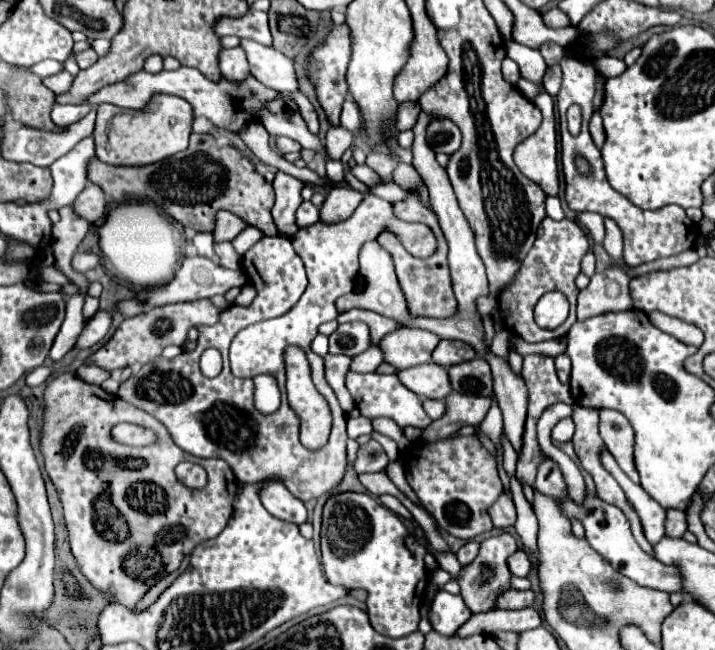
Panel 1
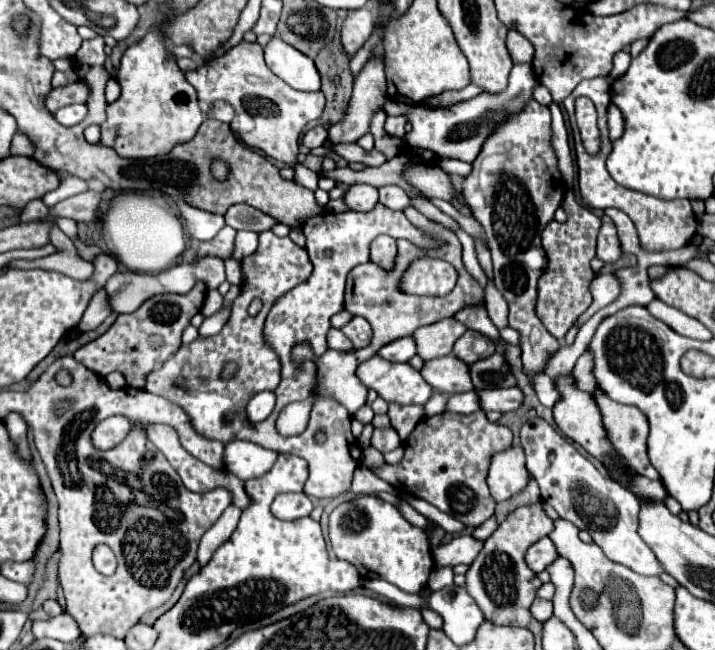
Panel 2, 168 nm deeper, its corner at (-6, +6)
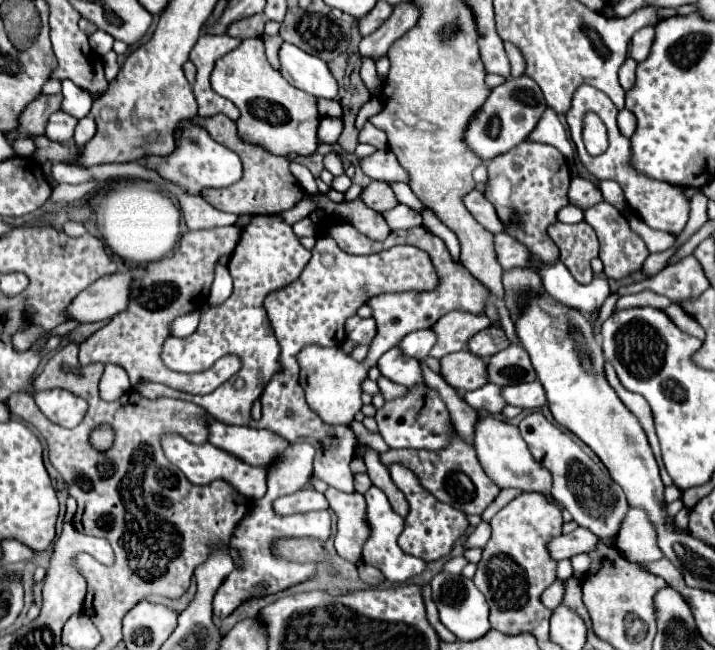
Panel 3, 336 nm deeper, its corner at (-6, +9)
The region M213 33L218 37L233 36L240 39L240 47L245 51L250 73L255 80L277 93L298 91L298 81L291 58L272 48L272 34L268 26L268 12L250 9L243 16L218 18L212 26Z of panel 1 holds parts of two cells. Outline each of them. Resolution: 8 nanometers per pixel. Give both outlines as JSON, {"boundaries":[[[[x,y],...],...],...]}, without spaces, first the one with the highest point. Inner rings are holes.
{"boundaries":[[[[250,9],[243,16],[218,18],[212,29],[218,37],[233,36],[237,39],[250,39],[272,47],[267,11]]],[[[240,39],[240,47],[245,51],[250,73],[255,80],[277,93],[298,91],[298,81],[291,58],[250,39]]]]}

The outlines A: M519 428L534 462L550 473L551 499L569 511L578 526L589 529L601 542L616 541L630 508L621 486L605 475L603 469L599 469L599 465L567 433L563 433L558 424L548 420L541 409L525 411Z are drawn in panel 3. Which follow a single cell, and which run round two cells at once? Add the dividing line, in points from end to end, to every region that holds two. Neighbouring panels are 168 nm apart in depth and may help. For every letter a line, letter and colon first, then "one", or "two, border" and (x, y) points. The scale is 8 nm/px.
A: one

